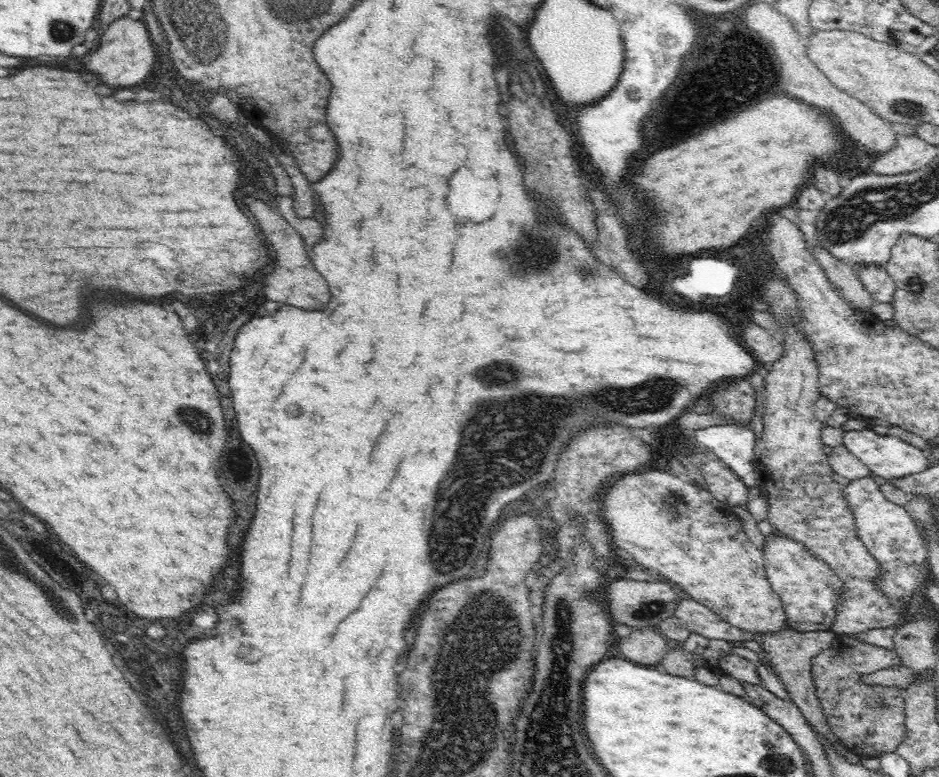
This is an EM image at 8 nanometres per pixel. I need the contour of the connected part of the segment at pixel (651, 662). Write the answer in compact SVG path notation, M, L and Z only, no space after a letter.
M640 627L628 640L620 642L620 652L632 662L654 667L663 660L668 646L657 630Z

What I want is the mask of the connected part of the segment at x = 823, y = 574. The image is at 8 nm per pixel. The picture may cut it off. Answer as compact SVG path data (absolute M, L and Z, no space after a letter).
M768 535L762 549L762 560L765 572L774 592L781 598L789 629L800 633L829 632L832 622L832 590L840 586L832 574L828 574L828 566L824 560L808 558L796 542L788 542L788 538Z

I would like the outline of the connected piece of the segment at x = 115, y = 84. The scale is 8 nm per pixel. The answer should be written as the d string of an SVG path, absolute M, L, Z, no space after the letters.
M125 15L114 19L105 31L100 32L100 44L96 52L92 52L86 60L86 68L96 74L106 86L118 90L140 84L150 72L154 64L154 46L150 44L150 35L146 30L146 24L132 22Z

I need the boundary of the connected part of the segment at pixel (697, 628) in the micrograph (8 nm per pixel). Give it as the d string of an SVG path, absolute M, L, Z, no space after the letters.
M682 597L677 602L673 616L682 620L691 633L710 640L740 644L747 640L753 640L757 635L730 625L694 598Z

